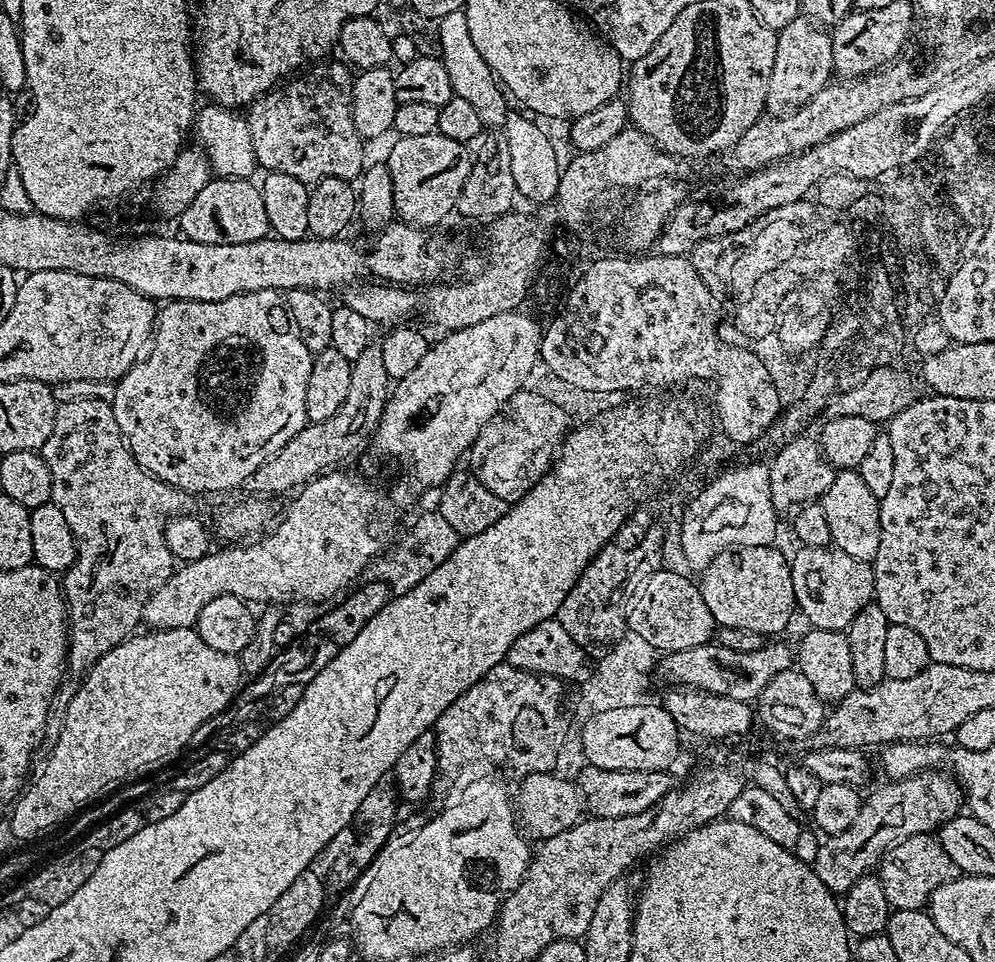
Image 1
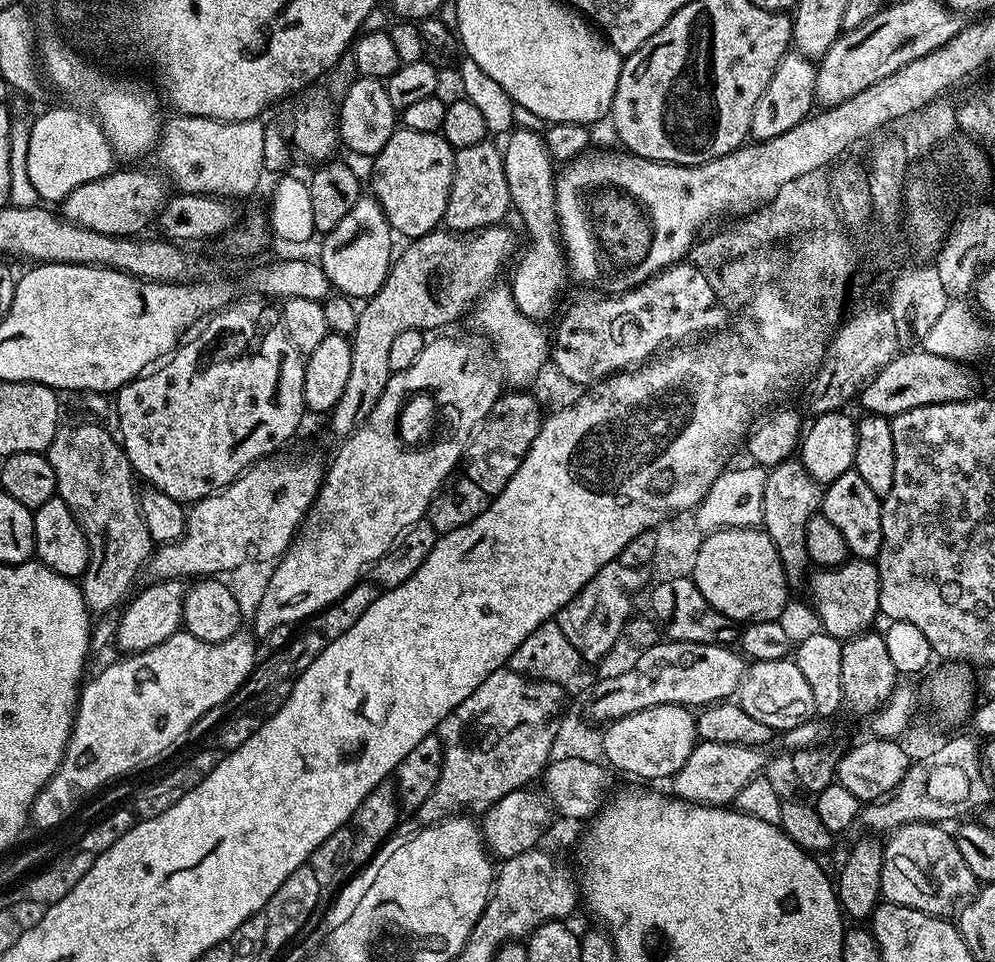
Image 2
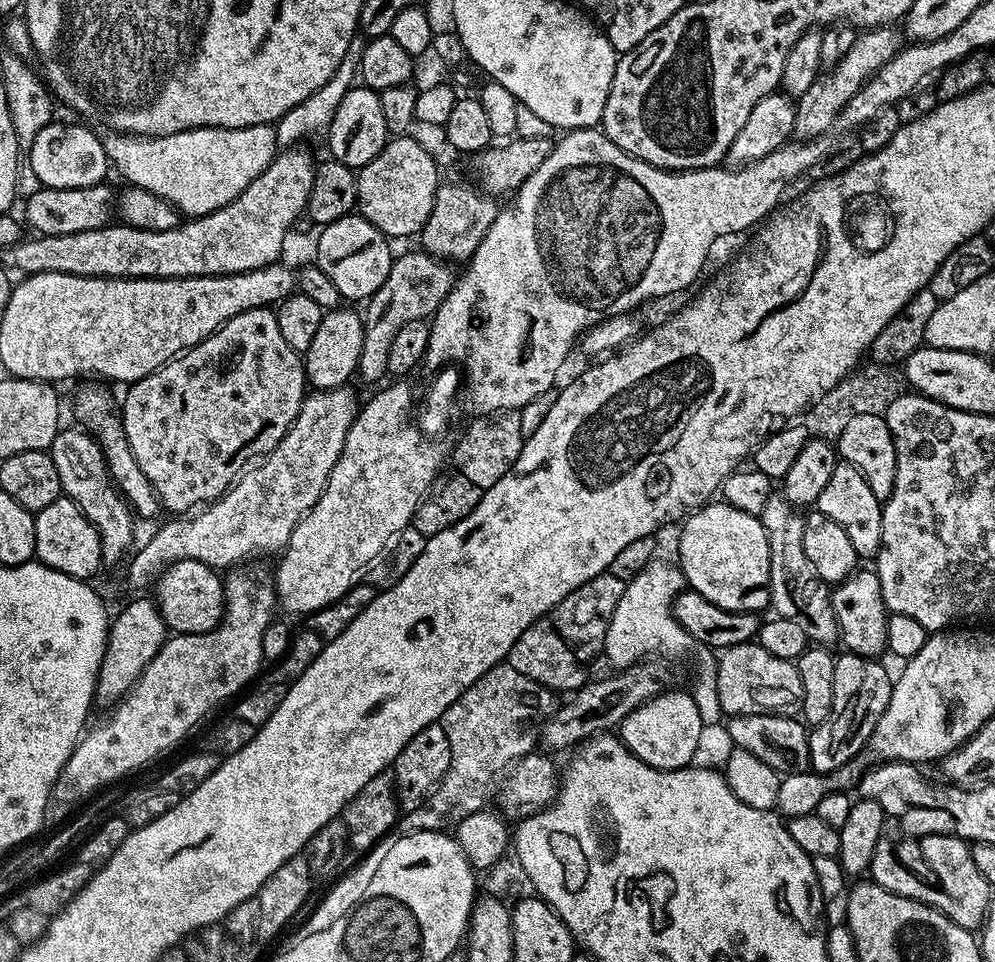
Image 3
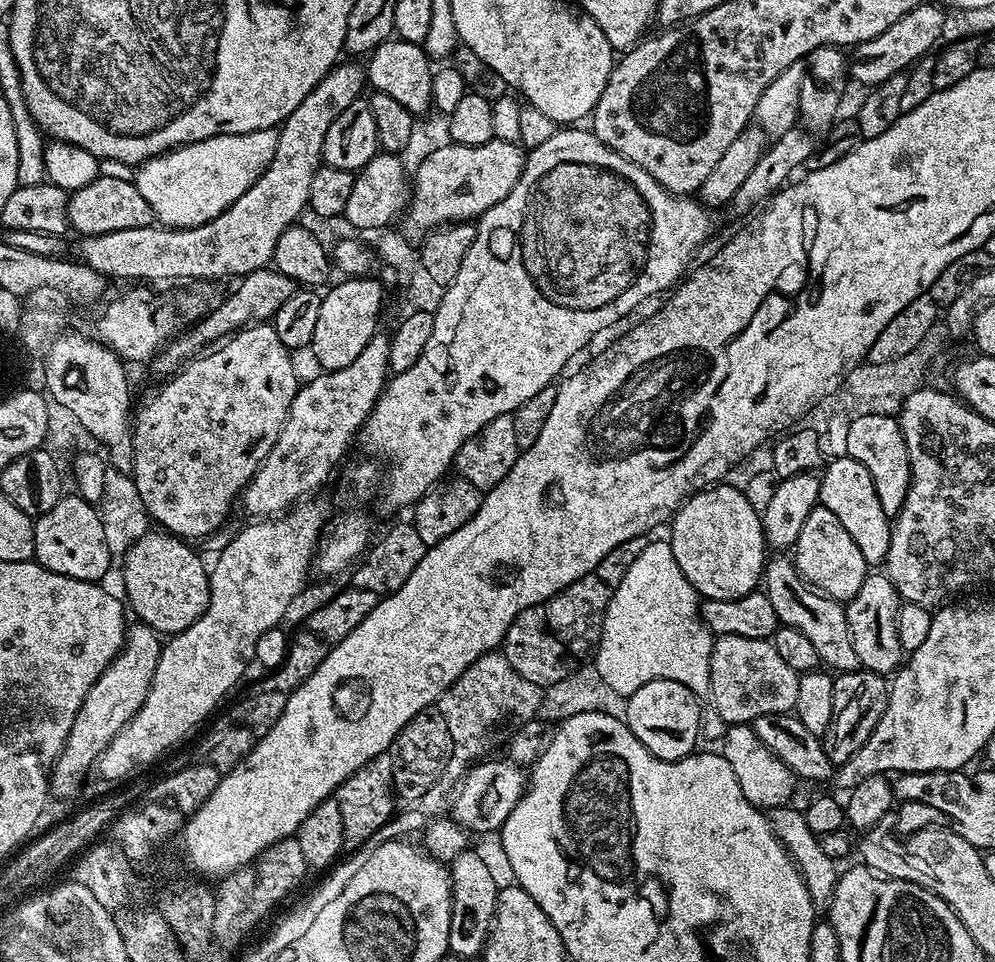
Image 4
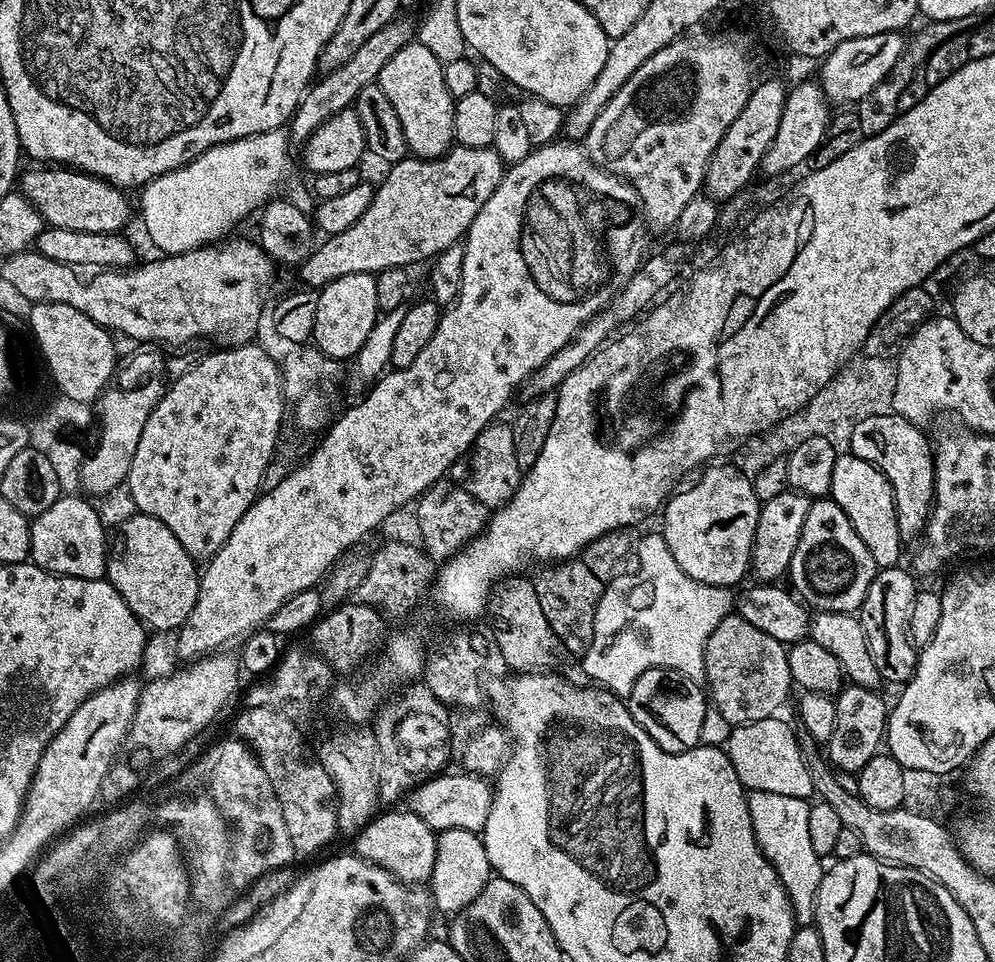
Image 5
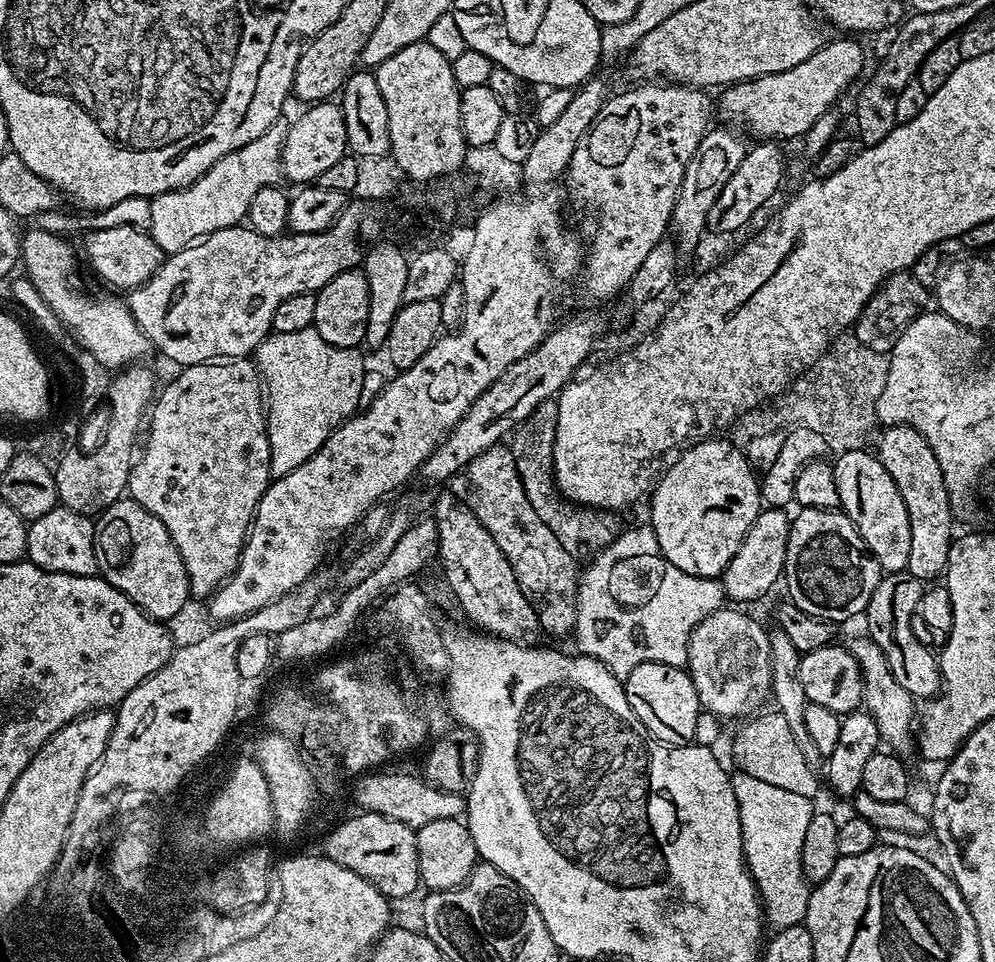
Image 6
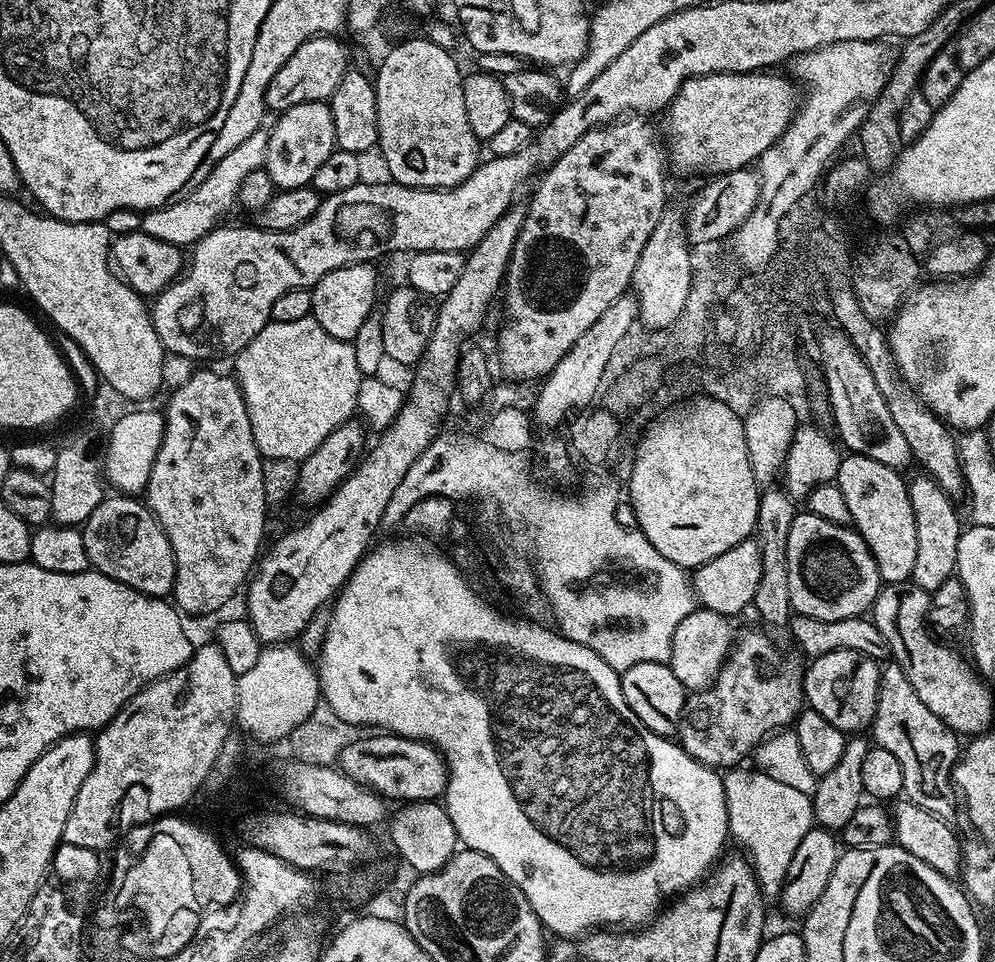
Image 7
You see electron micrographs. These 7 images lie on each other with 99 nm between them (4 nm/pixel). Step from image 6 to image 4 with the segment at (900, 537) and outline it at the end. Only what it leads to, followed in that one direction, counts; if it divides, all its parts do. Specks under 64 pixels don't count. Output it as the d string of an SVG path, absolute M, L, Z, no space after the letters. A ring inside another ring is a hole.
M848 455L827 461L820 476L819 507L831 510L838 517L838 522L842 522L842 527L850 534L850 538L854 538L862 558L866 558L869 566L883 565L890 550L892 520L878 503L878 490L874 490L874 478L870 478L870 470L866 470L862 462Z

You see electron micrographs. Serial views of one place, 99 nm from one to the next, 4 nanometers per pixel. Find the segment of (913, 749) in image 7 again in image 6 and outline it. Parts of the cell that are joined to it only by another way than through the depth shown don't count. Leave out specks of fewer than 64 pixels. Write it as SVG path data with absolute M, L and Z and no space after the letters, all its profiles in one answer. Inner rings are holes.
M861 634L861 636L854 637L852 641L847 641L846 647L850 654L854 654L858 662L858 670L862 674L862 686L864 687L863 707L874 718L874 722L878 722L878 734L881 741L897 754L905 754L904 752L910 751L911 748L913 751L918 704L898 682L898 678L894 678L890 670L890 662L886 662L886 654L882 654L882 646L878 646L878 642L874 642L871 636Z

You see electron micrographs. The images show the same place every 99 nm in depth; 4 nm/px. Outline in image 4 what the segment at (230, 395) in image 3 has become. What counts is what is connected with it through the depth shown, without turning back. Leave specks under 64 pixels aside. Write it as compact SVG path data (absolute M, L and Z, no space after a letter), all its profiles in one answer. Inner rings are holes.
M261 322L250 324L247 328L241 328L235 336L228 337L219 346L205 351L194 360L188 361L175 376L171 377L160 388L157 396L152 396L140 408L140 413L134 416L134 431L132 434L132 470L131 477L136 481L138 493L141 494L142 502L149 517L156 520L163 531L183 538L188 542L197 542L203 536L216 532L224 524L232 503L236 504L238 497L243 492L252 476L259 470L260 463L270 453L271 447L278 441L279 432L283 423L288 418L291 402L295 398L298 389L296 382L296 368L292 365L293 353L286 346L282 346L282 338L278 338L275 327L271 323Z

